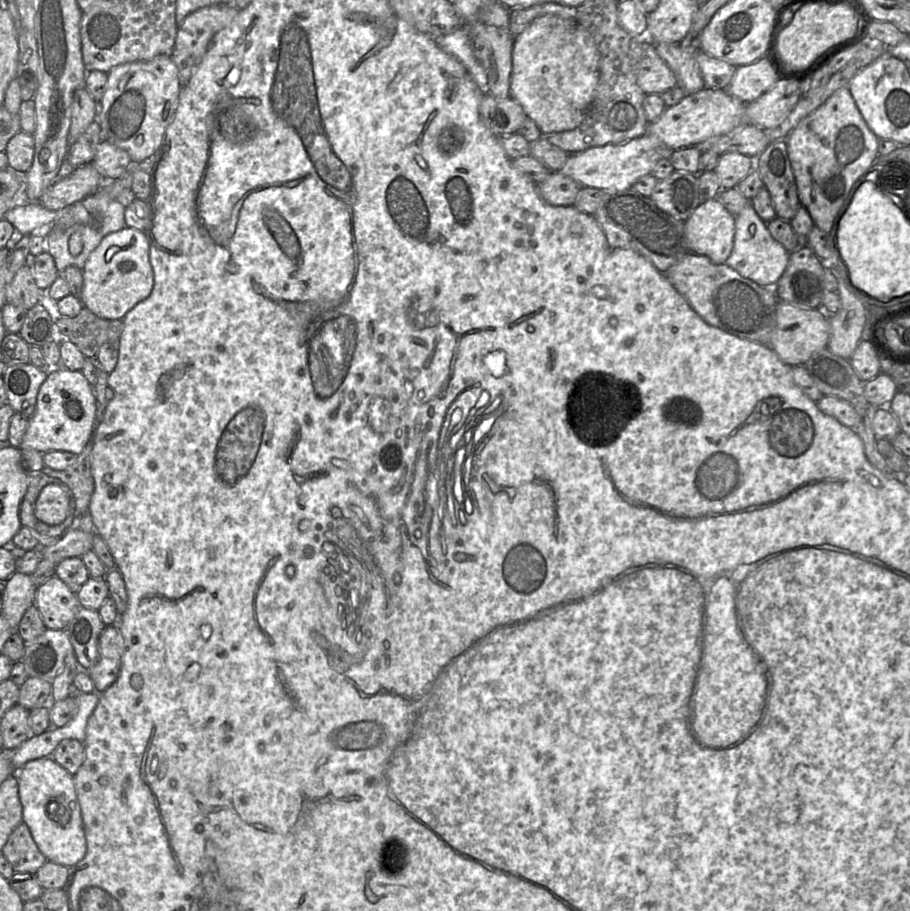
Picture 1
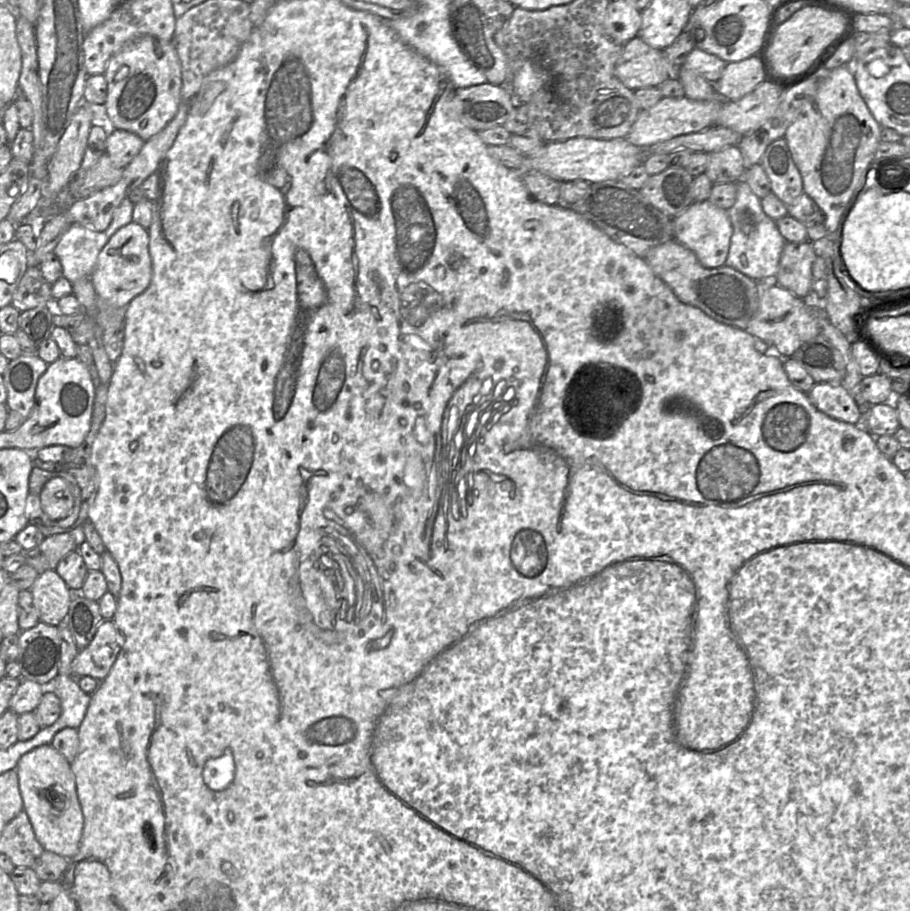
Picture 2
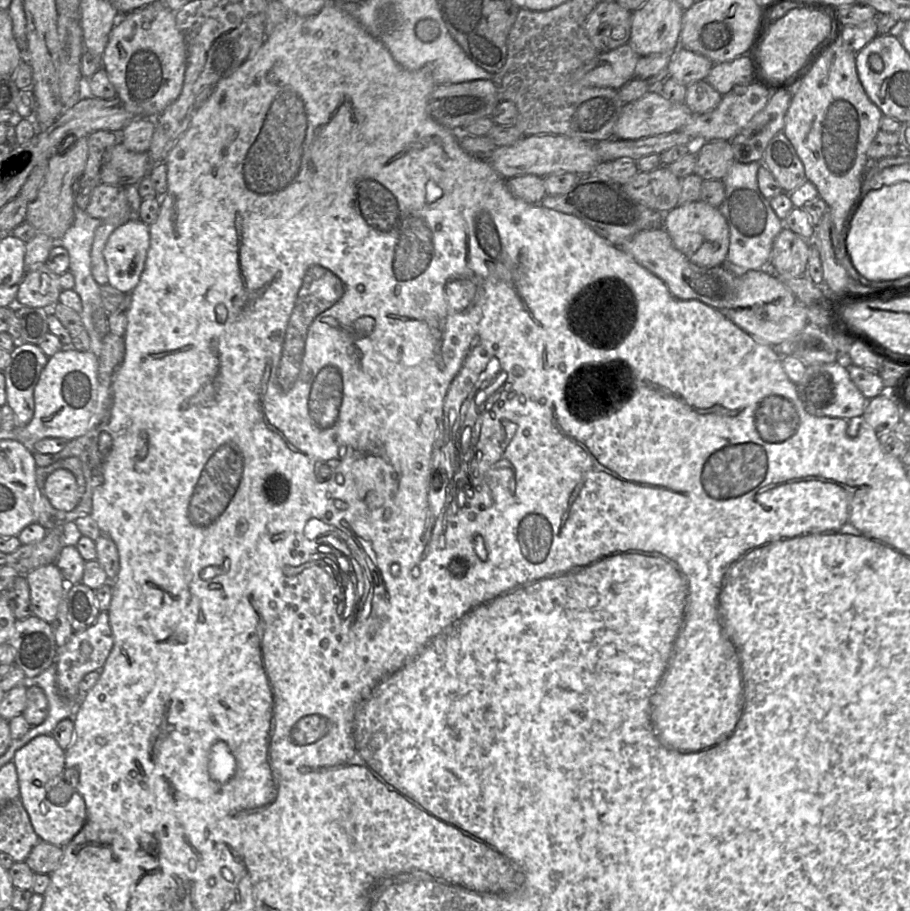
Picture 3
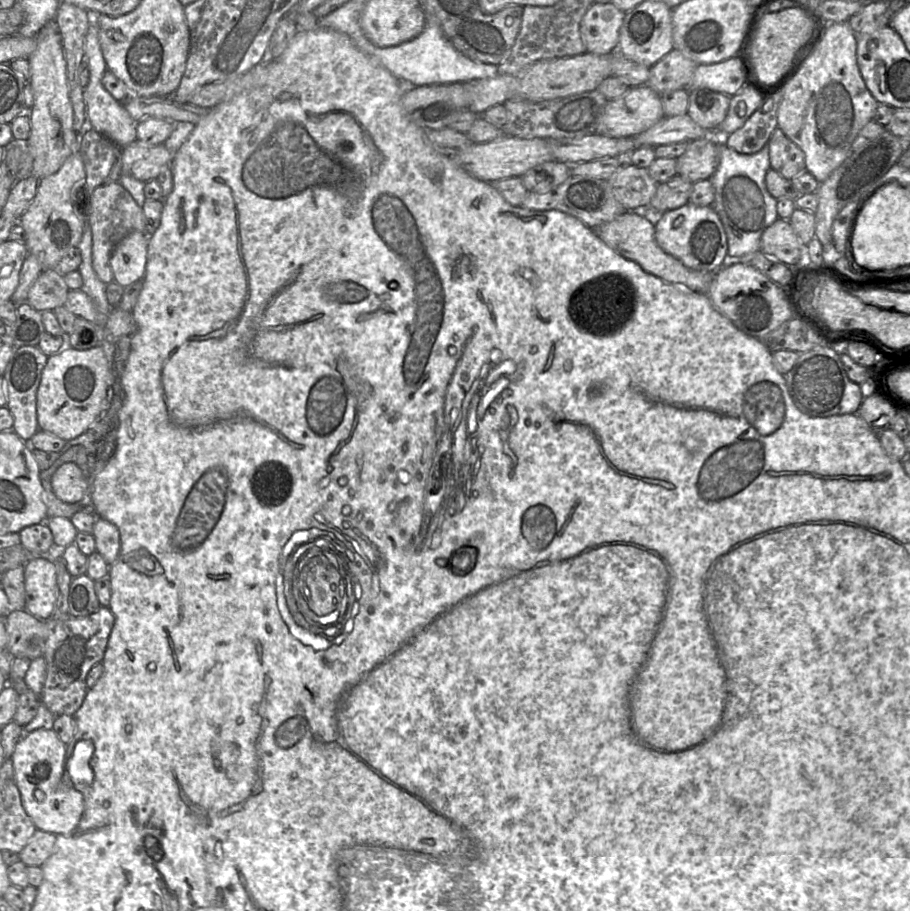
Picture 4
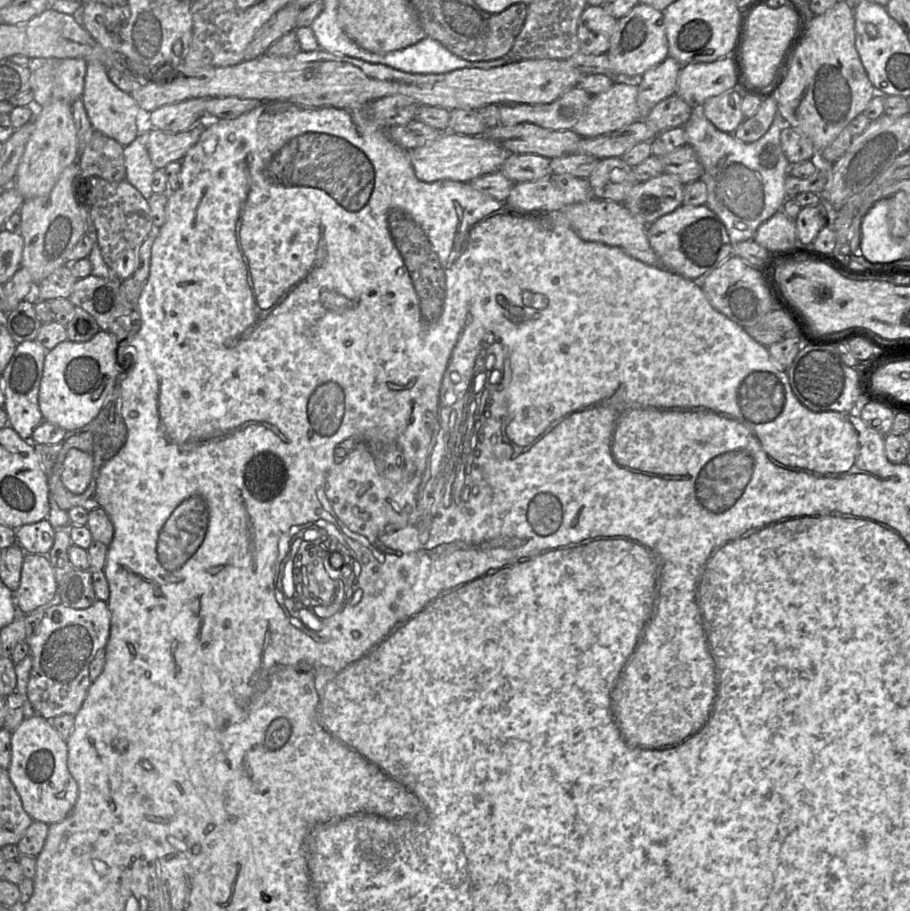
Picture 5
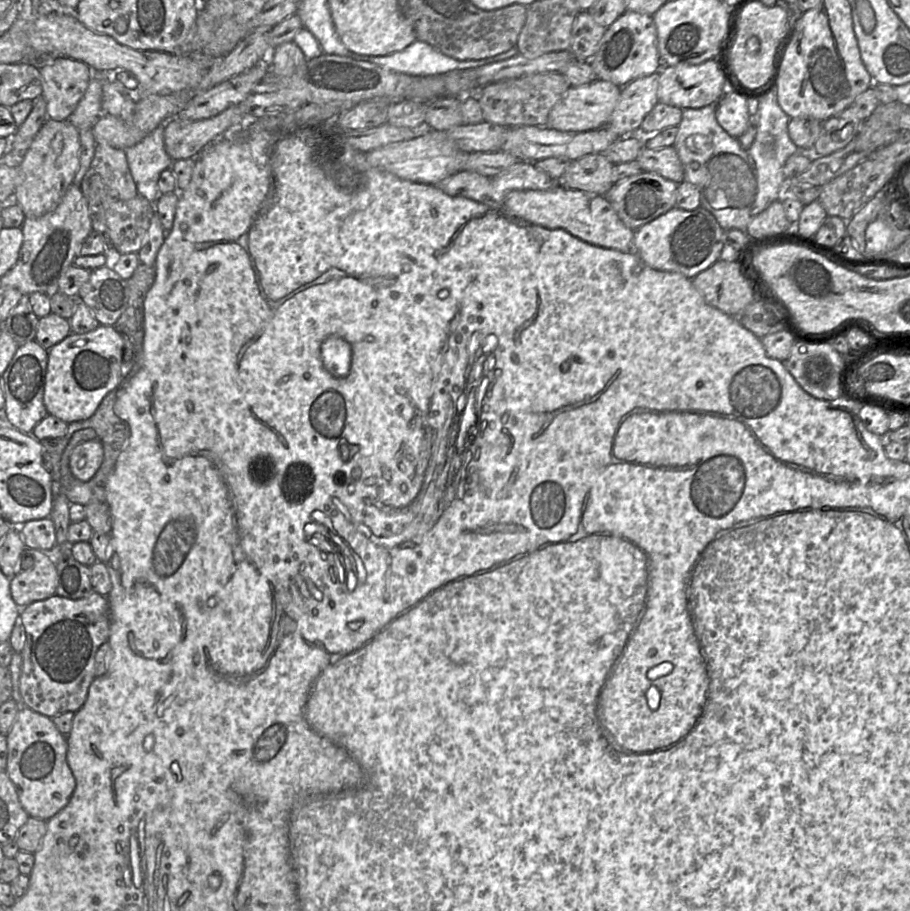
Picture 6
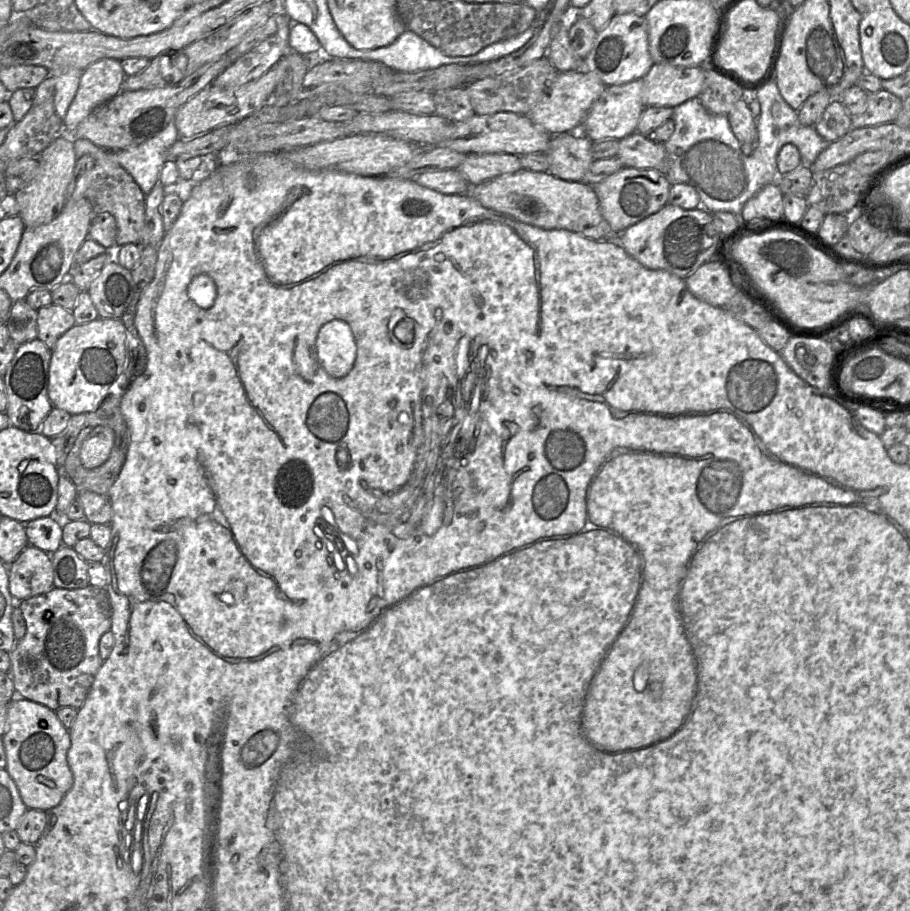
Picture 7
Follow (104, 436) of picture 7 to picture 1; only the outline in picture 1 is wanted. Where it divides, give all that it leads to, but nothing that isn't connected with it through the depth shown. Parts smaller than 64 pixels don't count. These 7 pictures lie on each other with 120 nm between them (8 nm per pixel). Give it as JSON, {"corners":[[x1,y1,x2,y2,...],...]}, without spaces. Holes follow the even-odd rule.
{"corners":[[62,482,59,486,55,483,47,484,40,491,35,503,35,515,43,523,53,526,61,524,69,513,71,496,70,489]]}

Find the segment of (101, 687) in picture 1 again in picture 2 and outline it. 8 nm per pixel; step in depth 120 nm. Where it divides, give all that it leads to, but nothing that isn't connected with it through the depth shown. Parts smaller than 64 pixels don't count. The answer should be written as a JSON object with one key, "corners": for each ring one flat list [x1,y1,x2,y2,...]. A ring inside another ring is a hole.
{"corners":[[103,619,92,641,87,647,79,650,74,658,71,676,90,676,102,681,109,674,120,650,120,632,112,619]]}

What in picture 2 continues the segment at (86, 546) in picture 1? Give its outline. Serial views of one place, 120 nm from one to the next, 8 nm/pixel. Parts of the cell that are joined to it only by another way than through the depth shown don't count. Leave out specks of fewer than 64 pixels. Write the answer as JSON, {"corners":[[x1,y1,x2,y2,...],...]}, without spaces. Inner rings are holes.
{"corners":[[62,532,45,537,35,548,22,550,22,554,25,557,25,564,40,574,46,570,55,570,59,561,77,550,78,546,69,532]]}

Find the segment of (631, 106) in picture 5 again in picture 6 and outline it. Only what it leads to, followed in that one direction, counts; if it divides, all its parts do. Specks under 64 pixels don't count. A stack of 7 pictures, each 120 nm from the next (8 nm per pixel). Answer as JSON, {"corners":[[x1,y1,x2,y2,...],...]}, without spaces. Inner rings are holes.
{"corners":[[602,79,582,86,570,86,551,109,547,126,564,132,585,132,606,126,619,100,621,88]]}

